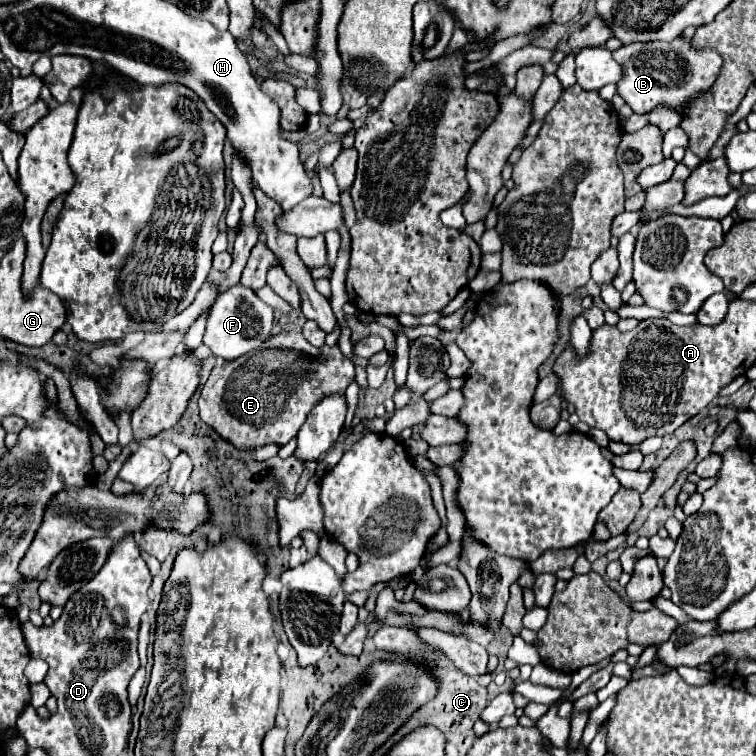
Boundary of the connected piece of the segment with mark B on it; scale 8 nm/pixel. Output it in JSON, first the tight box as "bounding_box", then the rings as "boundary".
{"bounding_box":[613,33,723,115],"boundary":[[[683,33],[671,41],[655,43],[631,43],[613,51],[613,59],[623,67],[623,79],[617,85],[617,93],[635,113],[653,111],[659,105],[673,107],[681,115],[687,115],[687,107],[705,91],[709,91],[721,71],[723,59],[715,49],[693,47],[691,39],[685,39]]]}

